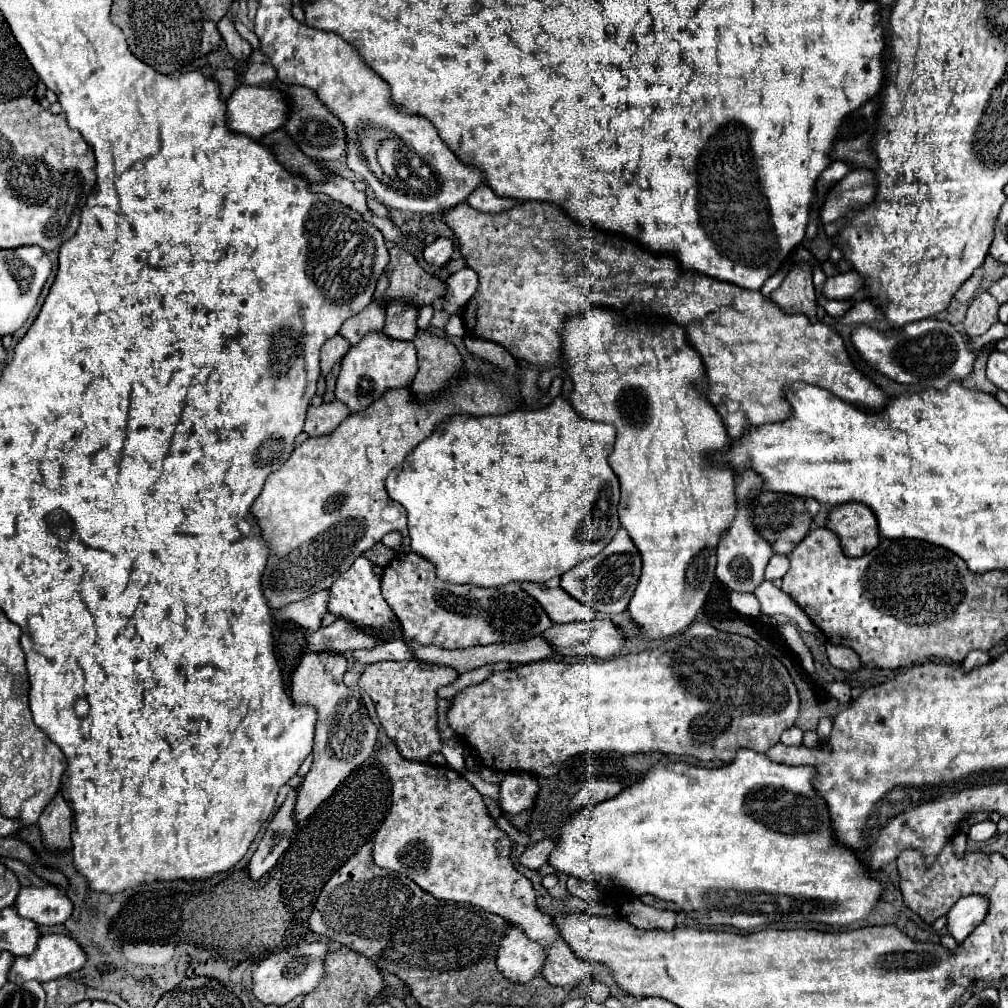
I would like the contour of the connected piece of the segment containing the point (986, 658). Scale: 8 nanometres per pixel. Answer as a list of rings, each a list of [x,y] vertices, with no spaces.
[[[974,649],[974,651],[970,651],[968,657],[964,659],[962,667],[964,667],[964,669],[974,669],[974,667],[986,665],[986,663],[990,663],[990,661],[992,661],[992,657],[990,657],[988,651],[978,651],[978,649]]]

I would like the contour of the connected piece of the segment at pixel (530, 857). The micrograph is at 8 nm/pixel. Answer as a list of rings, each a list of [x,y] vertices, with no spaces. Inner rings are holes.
[[[546,837],[534,845],[528,845],[526,851],[518,857],[518,863],[526,869],[538,869],[548,861],[548,853],[554,849],[554,845],[556,845],[554,837]]]

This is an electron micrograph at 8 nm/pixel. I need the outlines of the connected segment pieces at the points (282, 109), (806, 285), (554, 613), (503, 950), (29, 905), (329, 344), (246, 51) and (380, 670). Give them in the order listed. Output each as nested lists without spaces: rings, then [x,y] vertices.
[[[238,85],[230,95],[230,99],[226,101],[226,127],[232,133],[248,135],[250,139],[260,139],[262,135],[276,131],[278,127],[284,125],[286,117],[288,117],[288,101],[278,89],[270,85],[262,85],[262,87]]]
[[[812,261],[796,263],[782,285],[770,293],[770,299],[780,303],[786,311],[804,313],[812,323],[816,323],[816,291],[812,285]]]
[[[522,583],[522,589],[536,597],[548,617],[554,623],[572,623],[572,621],[592,621],[596,619],[596,613],[592,607],[584,605],[582,601],[576,601],[564,589],[550,589],[542,583]]]
[[[506,921],[506,931],[496,951],[498,971],[508,981],[526,985],[534,977],[542,975],[544,963],[546,963],[546,949],[538,941],[528,939],[524,929],[520,929],[520,925]]]
[[[54,885],[20,887],[14,907],[22,917],[28,917],[38,925],[60,925],[72,915],[70,899]]]
[[[336,335],[332,339],[328,339],[320,351],[320,369],[322,369],[322,375],[328,375],[330,369],[342,361],[342,357],[346,355],[348,351],[348,341],[344,341],[344,337]]]
[[[226,17],[220,19],[220,23],[218,23],[218,31],[220,31],[222,39],[226,41],[228,51],[232,53],[232,57],[236,57],[236,49],[240,49],[240,59],[238,59],[238,67],[240,67],[240,65],[246,61],[246,57],[252,55],[252,47],[250,47],[250,43],[248,43],[246,39],[240,37],[240,33],[238,33],[236,27],[232,25],[232,21],[226,19]]]
[[[384,661],[372,663],[360,675],[358,685],[376,705],[378,719],[386,735],[396,743],[406,759],[424,761],[432,753],[440,753],[442,739],[436,727],[436,691],[458,677],[454,669],[420,661]]]

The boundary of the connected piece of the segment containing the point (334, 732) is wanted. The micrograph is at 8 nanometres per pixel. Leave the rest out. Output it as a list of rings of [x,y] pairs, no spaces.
[[[308,653],[300,659],[298,669],[292,675],[292,701],[296,705],[314,707],[318,715],[312,751],[314,763],[298,787],[298,797],[292,813],[296,827],[300,827],[324,803],[324,795],[318,795],[318,791],[336,791],[338,785],[372,755],[378,741],[378,729],[370,721],[360,693],[348,689],[342,683],[344,671],[346,657],[316,657],[316,653]]]

